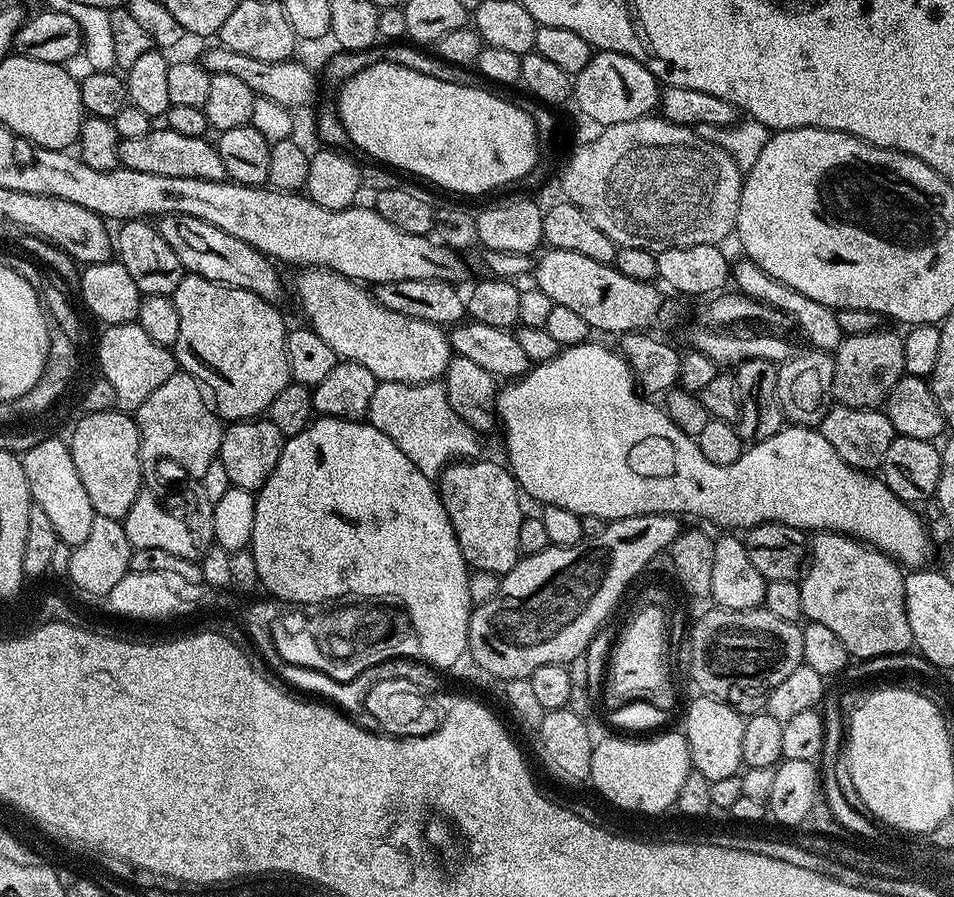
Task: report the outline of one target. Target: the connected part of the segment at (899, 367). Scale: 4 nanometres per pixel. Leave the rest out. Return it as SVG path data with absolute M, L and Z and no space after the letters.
M898 331L867 332L845 336L832 356L834 382L832 399L851 408L880 408L887 401L890 390L906 375L904 338Z

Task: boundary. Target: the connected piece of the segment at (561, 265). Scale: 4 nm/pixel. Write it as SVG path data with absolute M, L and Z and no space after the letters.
M548 248L539 256L534 264L535 288L548 295L553 304L567 306L586 318L589 329L615 334L643 332L655 329L655 324L666 323L672 316L671 306L664 304L664 296L655 283L626 278L612 264L594 262L594 258L574 254L574 250Z

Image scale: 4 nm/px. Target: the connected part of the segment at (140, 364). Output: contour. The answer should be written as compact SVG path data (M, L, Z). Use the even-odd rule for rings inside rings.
M135 322L109 324L103 331L100 341L96 344L96 360L100 363L99 375L106 382L110 382L110 386L114 386L116 408L129 414L135 413L136 408L142 406L142 402L146 402L146 398L150 398L150 394L154 394L154 390L158 390L158 386L162 386L162 382L166 382L166 378L170 378L177 372L178 365L173 349L158 346L158 342L154 342L154 338L148 337L146 330L142 330L142 326Z

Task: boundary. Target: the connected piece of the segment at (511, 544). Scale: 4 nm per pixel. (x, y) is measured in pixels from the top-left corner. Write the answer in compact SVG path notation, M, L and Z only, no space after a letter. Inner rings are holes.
M484 459L450 464L438 477L438 491L469 569L501 577L520 561L518 529L526 512L520 509L522 493L511 471L503 463Z

